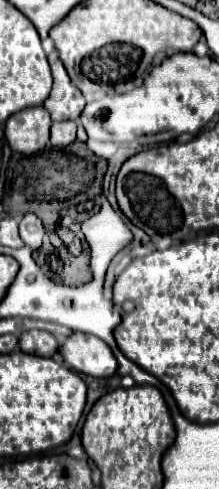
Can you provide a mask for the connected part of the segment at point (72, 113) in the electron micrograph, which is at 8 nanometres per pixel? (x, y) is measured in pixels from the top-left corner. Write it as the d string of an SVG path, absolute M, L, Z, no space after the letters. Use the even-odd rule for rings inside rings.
M56 50L48 54L48 62L50 62L50 68L52 68L54 86L52 86L50 96L44 102L46 110L50 112L54 122L78 120L80 112L86 106L84 94L70 82L70 78L68 78L68 74L66 74Z

